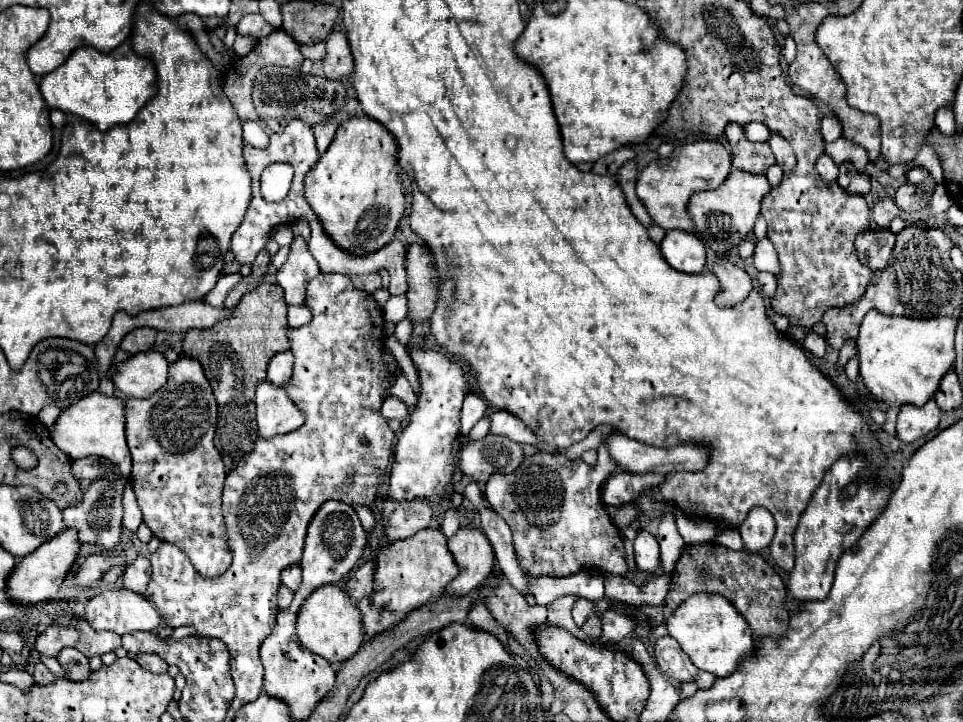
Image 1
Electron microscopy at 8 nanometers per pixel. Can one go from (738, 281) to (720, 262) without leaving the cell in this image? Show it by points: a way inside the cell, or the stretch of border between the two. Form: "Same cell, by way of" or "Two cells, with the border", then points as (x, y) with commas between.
Same cell, by way of (726, 278)

